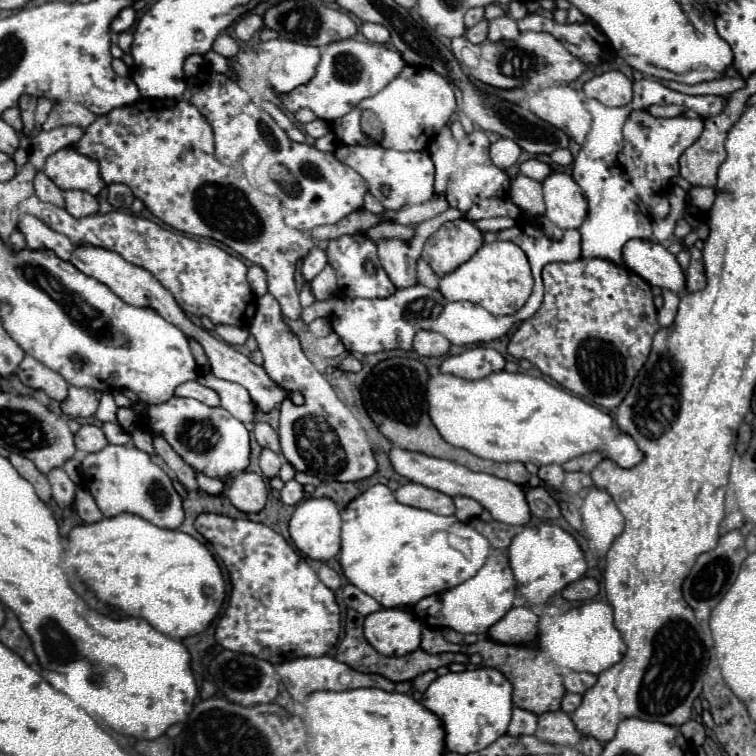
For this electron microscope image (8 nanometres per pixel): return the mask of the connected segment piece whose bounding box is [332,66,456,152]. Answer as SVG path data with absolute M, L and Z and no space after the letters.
M404 66L404 70L376 96L362 100L350 114L332 122L334 136L342 144L372 144L372 140L360 130L360 114L362 110L372 110L380 122L384 124L384 138L380 142L382 148L392 148L400 152L420 152L426 150L430 140L448 124L452 112L456 108L456 98L450 84L436 72L420 66Z

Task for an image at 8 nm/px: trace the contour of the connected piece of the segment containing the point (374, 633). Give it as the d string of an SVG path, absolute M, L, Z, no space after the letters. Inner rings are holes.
M380 608L366 616L364 636L382 656L406 656L420 648L422 624L402 608Z

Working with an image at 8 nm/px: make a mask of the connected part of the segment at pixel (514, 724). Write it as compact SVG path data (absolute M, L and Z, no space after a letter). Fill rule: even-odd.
M514 708L512 720L510 720L510 726L508 726L508 734L510 734L510 736L534 734L534 730L536 730L536 720L538 720L536 714L532 714L532 712L528 712L528 710L522 710L522 708Z

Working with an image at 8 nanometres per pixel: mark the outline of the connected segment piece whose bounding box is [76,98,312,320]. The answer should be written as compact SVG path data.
M140 98L132 106L116 108L106 116L100 116L92 126L86 128L76 150L100 162L100 176L106 184L120 182L130 186L134 196L140 198L146 204L146 208L164 224L192 236L214 238L236 250L252 264L262 266L268 276L268 292L280 302L282 314L286 318L298 320L302 306L298 302L294 270L296 262L304 258L312 248L310 234L296 228L288 228L280 212L280 202L274 196L262 194L258 188L250 186L242 170L224 166L214 158L212 126L206 122L206 118L200 114L196 106L188 104L186 100L170 102L172 106L168 106L166 100Z

